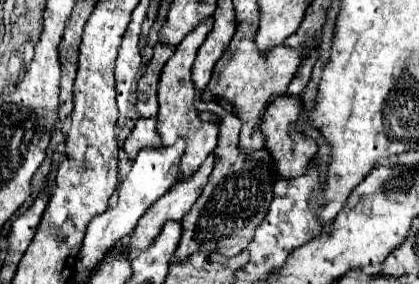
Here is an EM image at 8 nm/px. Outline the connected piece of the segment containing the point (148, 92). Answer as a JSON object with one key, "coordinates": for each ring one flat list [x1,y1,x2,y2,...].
{"coordinates":[[159,44,153,48,153,58,147,64,143,78,137,82,137,114,139,118,157,116,157,82,165,62,173,56,175,48,161,48]]}

